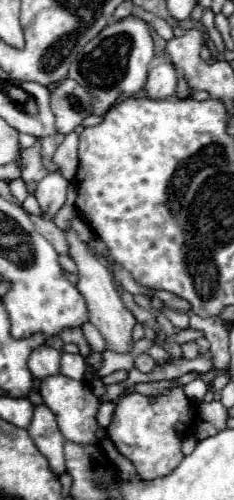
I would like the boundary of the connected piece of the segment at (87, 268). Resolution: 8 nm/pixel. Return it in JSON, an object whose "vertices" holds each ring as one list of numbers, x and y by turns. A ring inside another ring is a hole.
{"vertices":[[73,228,65,230,67,242,69,242,69,256,73,258,73,262,77,264,77,290,81,292,81,296,87,302,87,314,89,320,99,328,99,332,103,334,105,342,109,342,113,352,129,352,133,346,131,334,133,334,133,326,137,324,135,316,123,306,121,296,117,292,117,284,111,278,111,272,97,260,95,254,91,254,89,246,79,238,79,234]]}

